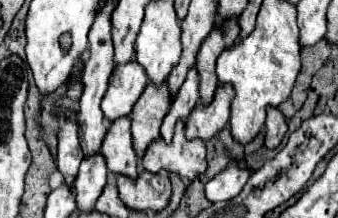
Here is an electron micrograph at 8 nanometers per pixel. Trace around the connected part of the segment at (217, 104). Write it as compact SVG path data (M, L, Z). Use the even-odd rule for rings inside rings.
M219 86L209 106L197 104L185 122L185 138L201 138L203 142L215 138L229 122L229 102L233 98L231 86Z

